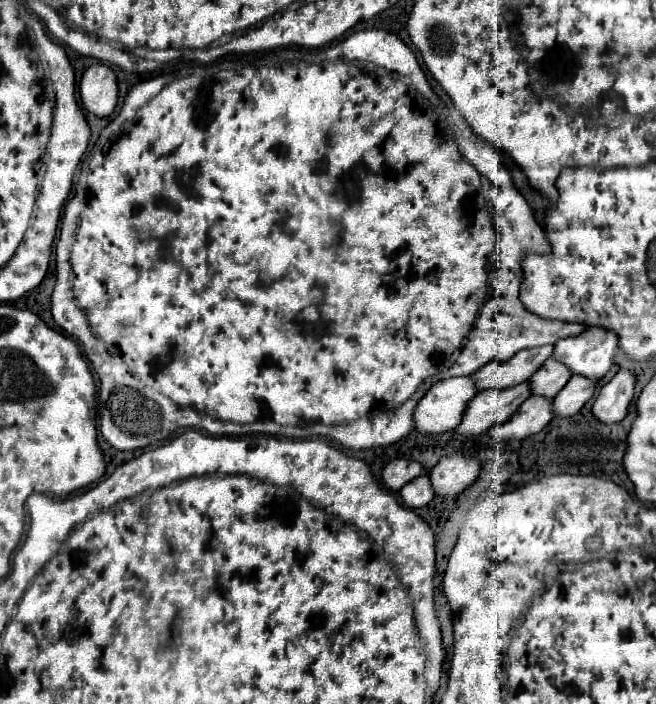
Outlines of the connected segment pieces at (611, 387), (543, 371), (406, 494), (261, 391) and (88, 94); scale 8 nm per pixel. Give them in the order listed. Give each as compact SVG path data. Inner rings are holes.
M619 370L611 378L611 382L607 382L599 390L597 400L593 402L593 416L603 424L621 422L633 398L633 388L635 388L633 374L627 370Z
M549 358L527 382L531 384L533 396L553 398L569 378L571 378L571 372L567 372L567 368L563 368L563 364L559 364L557 360Z
M423 474L423 476L417 476L415 480L411 480L411 484L405 484L399 490L399 496L403 498L403 502L409 508L421 508L421 506L427 506L435 494L431 492L429 476Z
M361 30L361 32L353 32L353 34L347 36L343 42L323 49L306 49L303 47L297 49L297 46L291 46L287 48L278 48L265 53L255 52L243 55L227 55L217 62L217 74L213 74L213 76L197 76L197 74L191 74L191 76L187 76L187 78L181 78L181 80L171 82L171 80L173 80L171 74L161 74L161 76L157 76L157 78L149 78L149 80L145 80L145 82L139 82L137 86L131 88L131 92L127 94L127 98L125 98L125 102L123 102L123 106L121 106L121 112L117 114L115 120L109 122L109 126L103 130L99 142L95 144L95 148L93 148L91 154L87 156L85 168L83 168L83 172L81 172L79 186L77 186L77 190L75 190L75 196L73 196L65 206L65 214L63 214L63 220L61 220L60 234L55 248L57 280L55 290L53 290L53 296L51 296L51 302L53 302L51 314L53 314L55 322L57 322L57 326L59 326L61 330L65 330L69 336L77 338L77 340L83 344L83 350L85 350L87 358L91 360L95 372L99 374L99 380L101 380L101 390L99 390L101 434L105 436L105 440L107 440L113 448L117 448L117 450L135 450L135 448L125 448L125 446L141 446L141 448L145 448L145 446L149 446L149 444L157 444L159 440L167 438L167 436L173 434L177 428L197 428L197 430L205 430L205 432L209 432L209 434L213 434L213 436L269 434L269 436L285 436L285 438L291 438L291 432L295 432L295 428L283 428L283 426L277 426L277 424L303 424L303 422L321 422L321 424L311 424L311 428L303 428L303 438L307 438L307 432L311 432L311 438L313 438L313 436L325 436L325 438L331 438L331 440L339 442L343 448L351 448L351 450L367 450L367 448L389 446L389 444L395 444L397 440L405 438L405 436L413 430L413 410L415 410L417 402L425 396L425 392L427 392L435 382L445 380L445 378L453 378L453 376L471 376L473 372L477 372L481 366L485 366L485 364L491 362L491 360L509 360L515 352L519 352L519 350L523 350L523 348L537 348L537 346L545 346L545 344L555 344L555 342L561 340L561 338L577 336L577 334L581 334L581 332L585 330L585 326L575 324L575 322L561 322L561 320L545 320L545 318L539 318L539 316L531 314L529 310L525 310L525 306L523 306L521 300L519 300L519 284L521 284L521 266L519 266L519 264L521 264L523 256L525 256L527 252L545 254L547 248L549 248L549 246L547 246L549 242L545 240L545 234L543 234L541 226L535 222L533 212L531 212L531 206L527 204L527 200L523 198L523 194L515 188L509 170L501 164L501 160L499 160L499 156L497 156L497 152L495 152L495 146L493 146L491 142L487 142L487 140L475 136L475 134L461 134L461 136L457 136L457 144L455 144L453 138L447 134L447 130L441 130L439 116L437 116L433 110L423 108L423 106L419 106L419 104L411 104L411 102L415 102L415 100L413 100L413 94L411 94L411 90L409 90L407 84L403 84L401 80L397 80L397 78L393 78L393 76L389 76L389 74L385 74L385 72L370 70L370 65L372 68L373 66L376 66L381 70L385 68L387 72L397 72L397 74L401 74L401 76L409 76L409 78L411 78L411 84L415 84L415 90L417 90L417 92L421 92L421 94L427 96L427 98L435 96L435 92L431 90L431 84L427 82L427 76L425 76L425 72L421 70L421 66L419 66L415 54L413 54L413 50L411 50L399 36L395 36L395 34L391 34L391 32L385 32L385 30ZM481 174L487 176L487 178L491 180L491 192L489 192L489 198L491 198L493 204L495 204L495 222L497 222L495 228L493 228L491 214L489 214L489 210L487 210L487 206L485 206L485 196L483 196L483 190L481 190ZM495 230L497 230L497 236L499 236L499 260L497 260L497 268L495 268L495 276L493 276L493 290L495 290L495 292L493 292L493 298L483 306L483 310L481 310L481 314L479 314L479 320L475 322L475 316L477 316L477 312L479 312L481 300L485 300L485 296L487 296L487 282L489 282L487 256L489 256L489 252L495 248ZM469 332L471 332L471 336L467 338L467 344L463 346L463 352L459 354L457 362L455 362L447 372L443 372L443 374L439 374L439 376L433 376L433 374L439 372L439 370L437 370L439 358L441 358L443 354L453 354L453 352L461 346L465 334L469 334ZM395 392L399 392L399 404L401 404L399 408L393 408L391 412L381 412L379 416L373 416L371 420L359 420L359 418L367 416L369 410L373 412L373 410L385 406L385 402L393 402ZM263 416L269 416L275 424L271 424L271 422L255 422L257 418L263 418Z
M105 64L89 66L81 78L79 94L87 112L99 118L111 116L117 106L117 80L113 70Z

